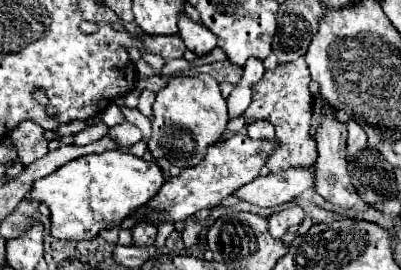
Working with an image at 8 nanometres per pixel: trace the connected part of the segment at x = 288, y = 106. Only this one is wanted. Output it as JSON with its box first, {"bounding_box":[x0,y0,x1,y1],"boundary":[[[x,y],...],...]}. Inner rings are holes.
{"bounding_box":[242,56,318,172],"boundary":[[[304,56],[294,62],[278,64],[276,70],[266,70],[262,80],[252,86],[252,102],[242,114],[246,124],[268,120],[276,128],[276,146],[274,152],[266,160],[266,168],[270,172],[280,172],[290,166],[312,166],[318,158],[316,142],[310,136],[310,118],[312,118],[312,92],[308,88],[310,72]]]}

